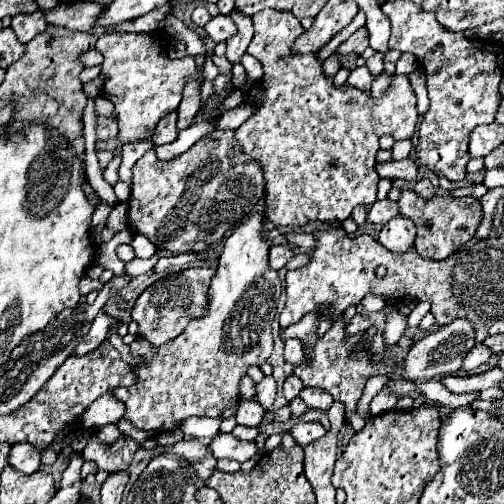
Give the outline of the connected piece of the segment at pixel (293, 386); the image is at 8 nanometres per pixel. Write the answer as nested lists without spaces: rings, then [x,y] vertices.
[[[291,375],[291,377],[287,377],[287,381],[283,385],[283,395],[287,401],[293,401],[301,393],[301,389],[303,389],[303,383],[299,381],[299,377]]]

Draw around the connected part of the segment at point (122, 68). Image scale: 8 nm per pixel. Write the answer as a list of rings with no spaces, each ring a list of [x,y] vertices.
[[[105,33],[103,37],[99,37],[95,49],[101,51],[103,57],[105,57],[105,61],[103,61],[103,75],[105,75],[107,79],[105,79],[105,85],[103,85],[103,97],[107,97],[109,101],[115,103],[115,113],[117,113],[117,121],[119,121],[119,141],[121,141],[121,143],[129,143],[129,141],[139,141],[139,139],[151,139],[151,133],[153,133],[155,125],[159,123],[159,119],[161,119],[163,115],[167,115],[167,113],[171,113],[171,111],[175,111],[175,109],[179,107],[179,103],[181,103],[181,93],[183,93],[183,87],[185,87],[185,81],[187,81],[191,75],[195,75],[195,71],[197,71],[195,59],[193,59],[193,57],[169,59],[169,55],[167,55],[167,47],[159,45],[157,35],[153,35],[153,33],[151,33],[151,35],[131,35],[131,33],[127,33],[127,35],[119,35],[119,33]]]

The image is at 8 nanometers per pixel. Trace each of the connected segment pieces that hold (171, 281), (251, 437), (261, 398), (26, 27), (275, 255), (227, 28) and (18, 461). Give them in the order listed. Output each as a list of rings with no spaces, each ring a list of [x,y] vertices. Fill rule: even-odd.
[[[199,267],[199,269],[185,269],[181,273],[173,273],[165,279],[159,279],[151,287],[147,287],[133,307],[133,321],[139,325],[139,335],[145,337],[151,345],[159,347],[177,335],[189,325],[189,321],[203,317],[207,313],[207,289],[211,277],[215,275],[215,267]]]
[[[235,427],[233,431],[231,431],[231,435],[233,437],[237,437],[237,439],[241,439],[241,441],[255,441],[255,437],[259,435],[259,429],[247,429],[247,427]]]
[[[269,375],[269,377],[263,377],[261,383],[257,383],[257,395],[255,395],[255,399],[259,401],[259,405],[265,411],[269,411],[269,407],[275,401],[275,393],[277,393],[277,385],[275,385],[273,375]]]
[[[37,11],[37,13],[31,13],[31,15],[17,15],[11,21],[11,29],[15,31],[15,35],[21,43],[27,43],[35,35],[43,33],[43,29],[47,29],[47,21],[43,17],[43,11]]]
[[[273,245],[271,253],[269,253],[269,265],[279,271],[289,263],[289,259],[293,255],[295,255],[295,247],[293,245]]]
[[[217,15],[205,25],[205,31],[215,43],[221,43],[227,41],[227,37],[235,35],[235,23],[229,15]]]
[[[15,443],[15,445],[11,445],[9,465],[21,473],[31,475],[31,473],[39,471],[39,467],[41,467],[41,451],[29,443]]]

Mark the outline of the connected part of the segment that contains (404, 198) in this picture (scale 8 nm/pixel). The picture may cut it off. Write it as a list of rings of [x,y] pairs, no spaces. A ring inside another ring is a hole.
[[[403,191],[399,199],[401,215],[411,219],[417,227],[417,239],[415,239],[415,251],[421,257],[431,259],[445,259],[451,253],[455,253],[461,245],[473,239],[483,211],[477,197],[461,197],[455,199],[451,195],[447,197],[433,197],[433,199],[421,199],[415,191]]]

